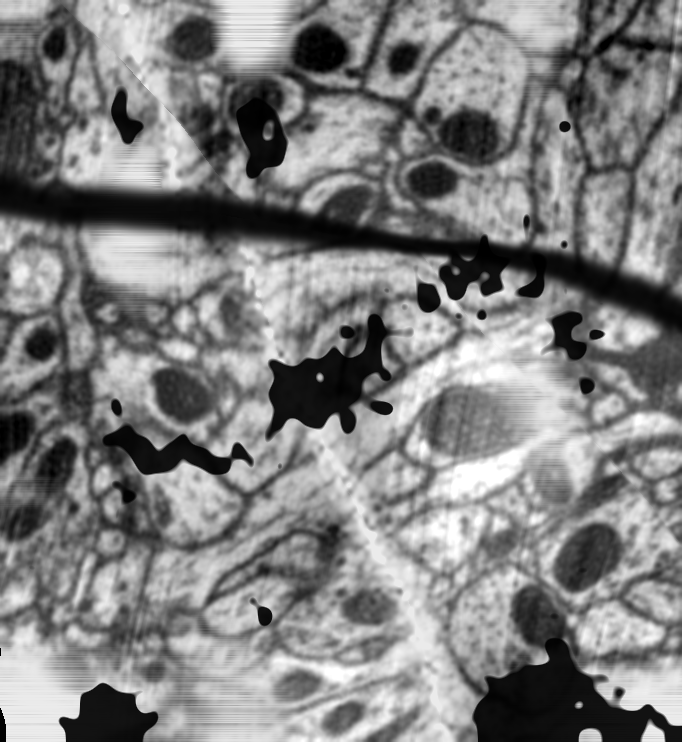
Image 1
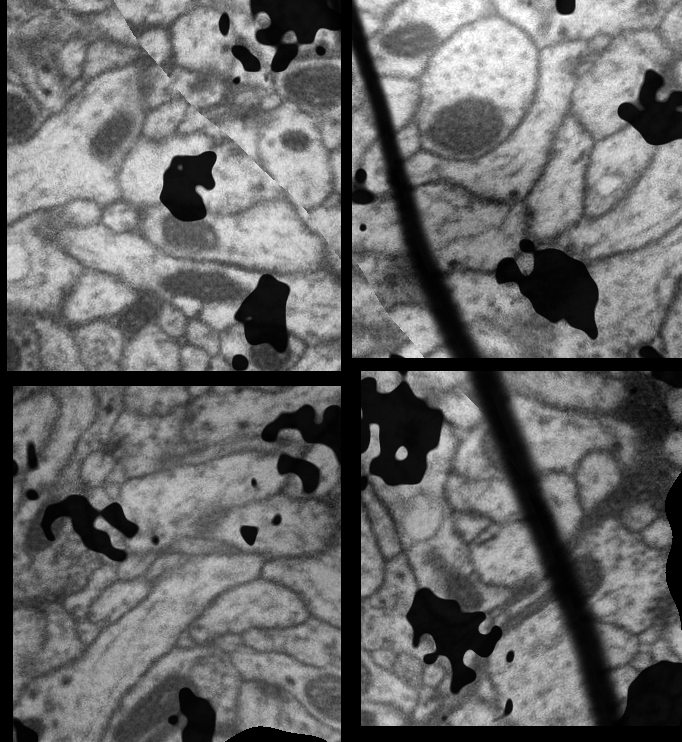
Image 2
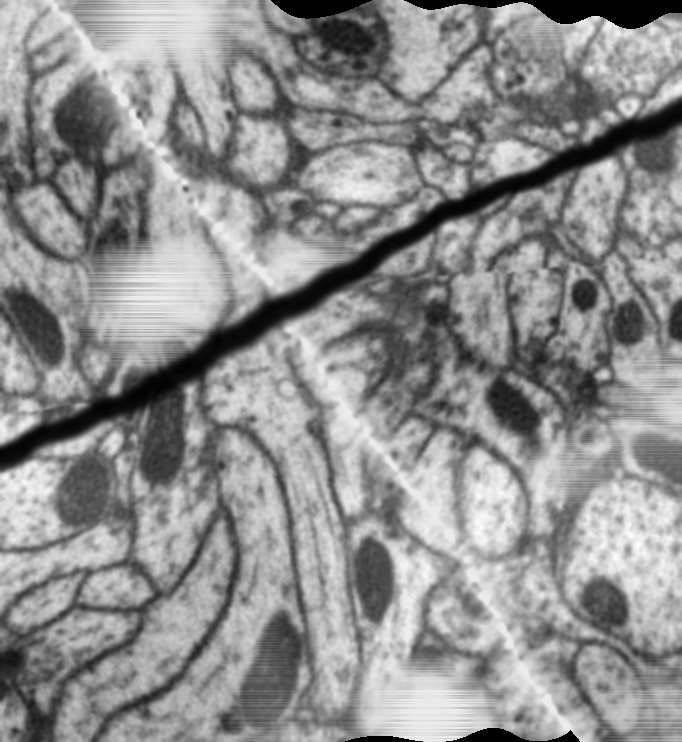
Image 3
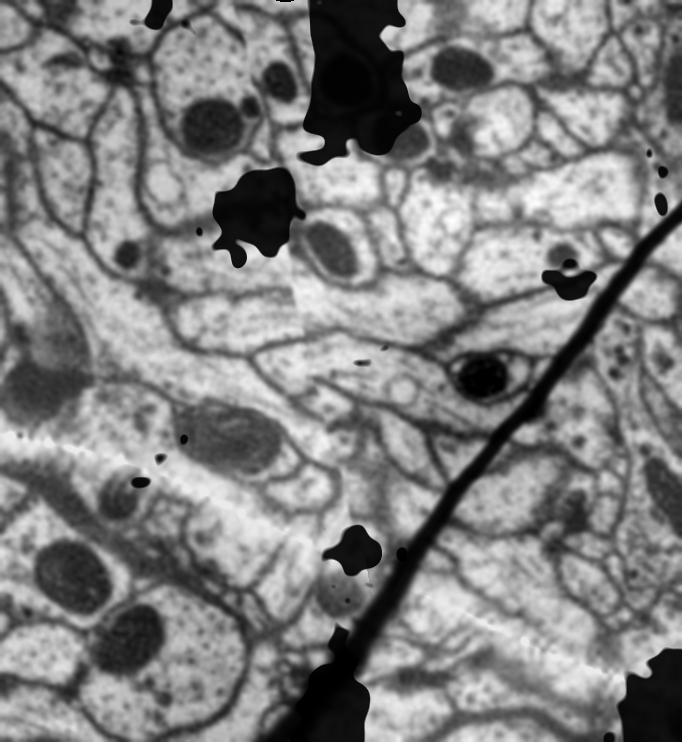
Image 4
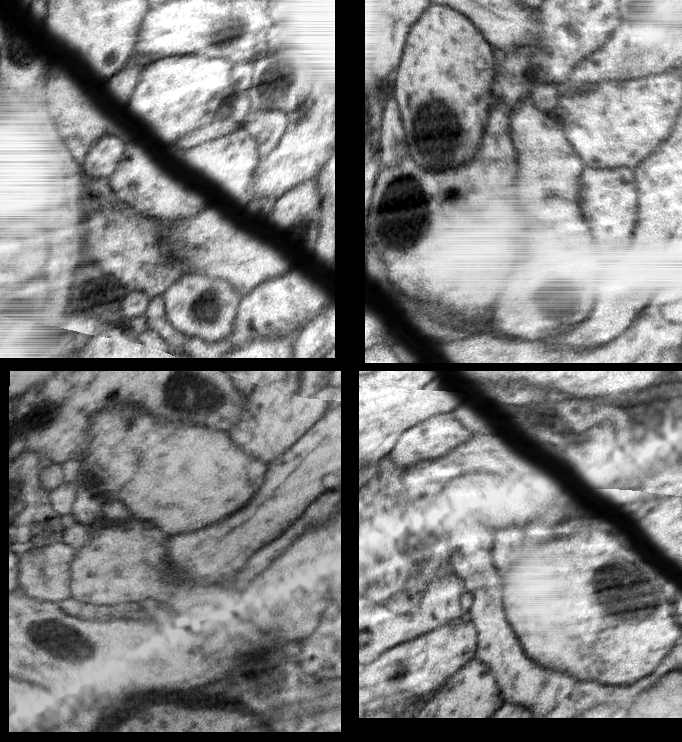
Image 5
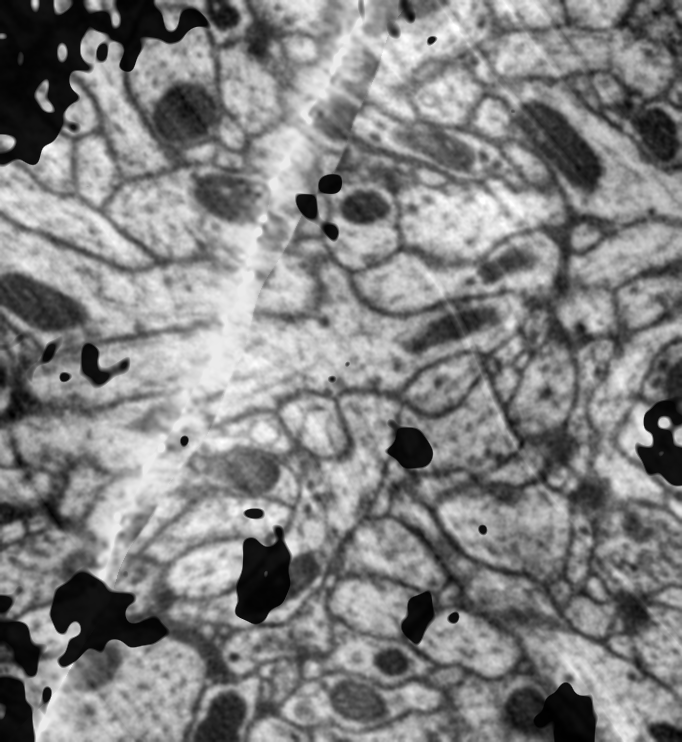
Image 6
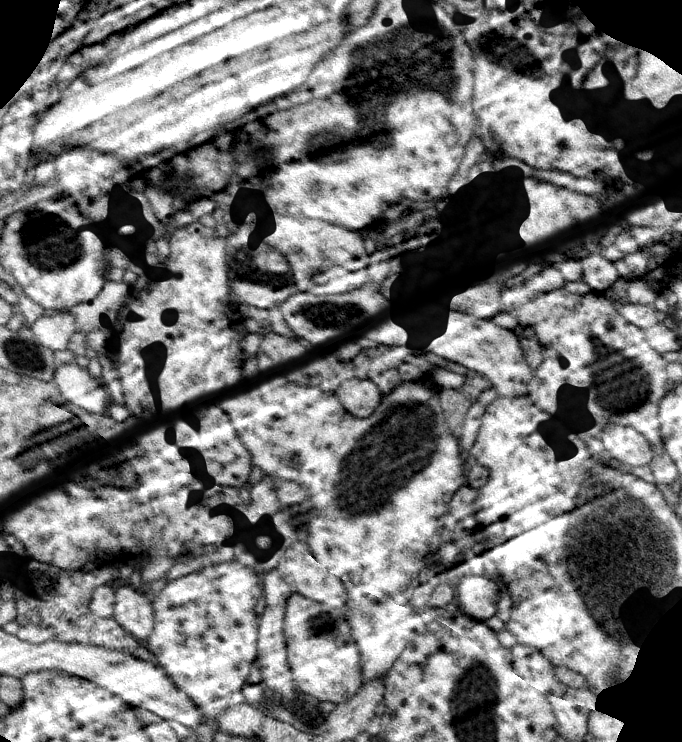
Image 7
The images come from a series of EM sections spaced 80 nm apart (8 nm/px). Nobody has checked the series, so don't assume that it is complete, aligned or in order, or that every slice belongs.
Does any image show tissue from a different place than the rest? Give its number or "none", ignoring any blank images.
7

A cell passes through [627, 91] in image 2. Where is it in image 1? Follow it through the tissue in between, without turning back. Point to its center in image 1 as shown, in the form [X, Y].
[622, 93]

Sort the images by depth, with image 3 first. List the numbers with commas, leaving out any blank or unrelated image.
3, 6, 2, 4, 1, 5

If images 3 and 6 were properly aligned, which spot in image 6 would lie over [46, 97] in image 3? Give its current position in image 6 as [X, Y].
[549, 94]

